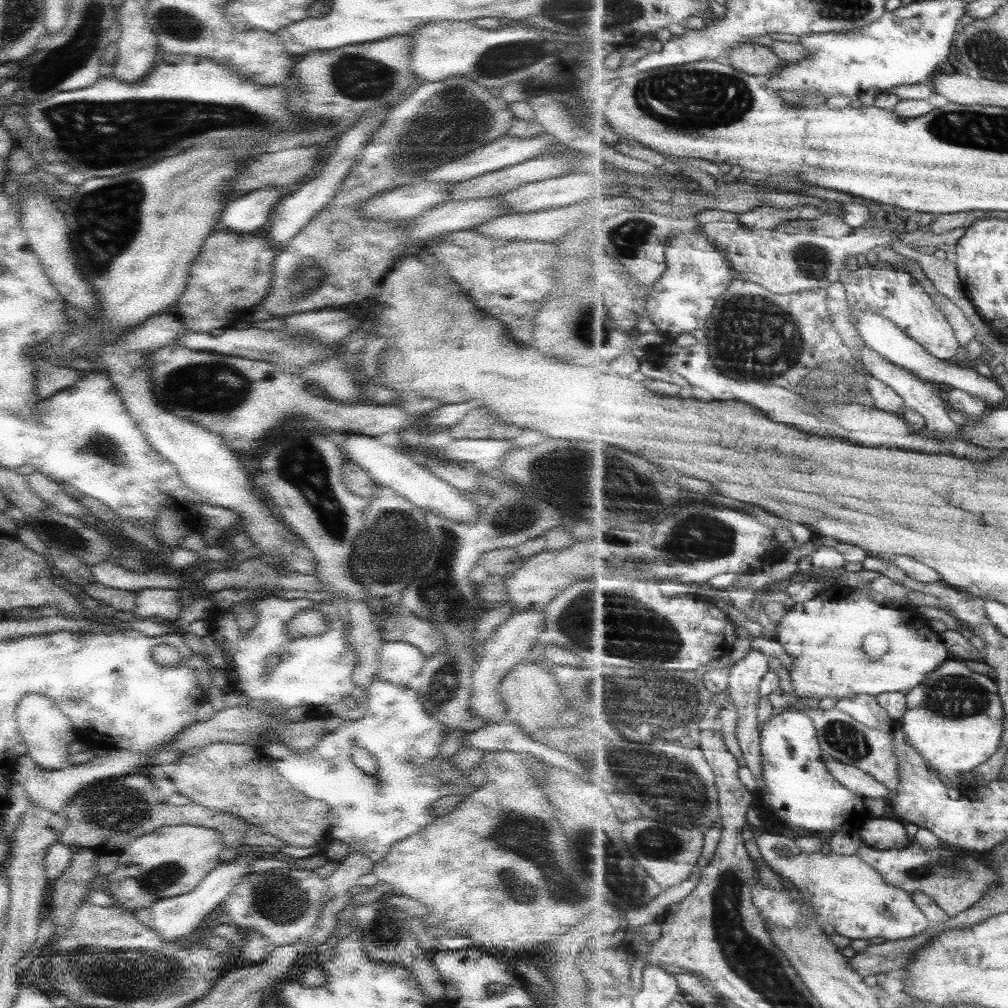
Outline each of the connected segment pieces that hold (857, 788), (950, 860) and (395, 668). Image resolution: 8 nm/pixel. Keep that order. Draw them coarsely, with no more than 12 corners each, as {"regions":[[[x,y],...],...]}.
{"regions":[[[824,756],[825,766],[845,788],[866,799],[889,802],[895,792],[862,768]],[[913,843],[857,854],[885,883],[930,896],[950,917],[999,874],[966,849]],[[385,641],[378,678],[412,685],[426,656],[408,642]]]}

